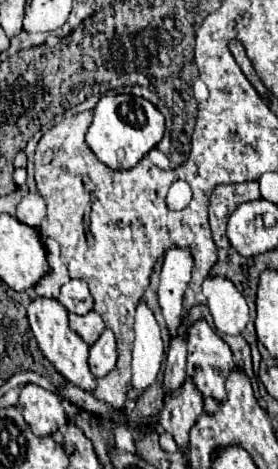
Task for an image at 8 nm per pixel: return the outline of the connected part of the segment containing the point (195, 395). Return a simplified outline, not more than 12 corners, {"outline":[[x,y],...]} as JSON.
{"outline":[[186,378],[168,396],[156,424],[188,452],[202,394]]}

